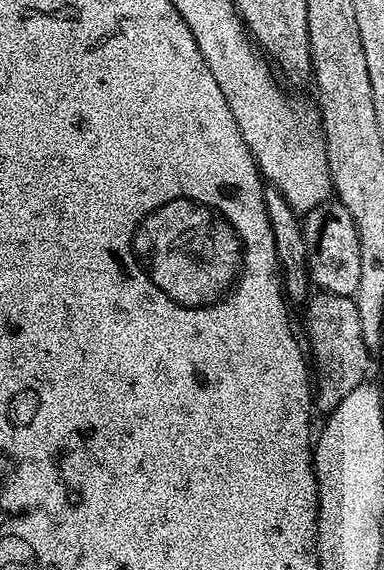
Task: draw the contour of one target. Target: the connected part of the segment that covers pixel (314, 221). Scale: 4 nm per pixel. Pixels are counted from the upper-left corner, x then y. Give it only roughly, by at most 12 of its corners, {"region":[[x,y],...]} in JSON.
{"region":[[339,200],[301,224],[312,282],[354,297],[357,227]]}

